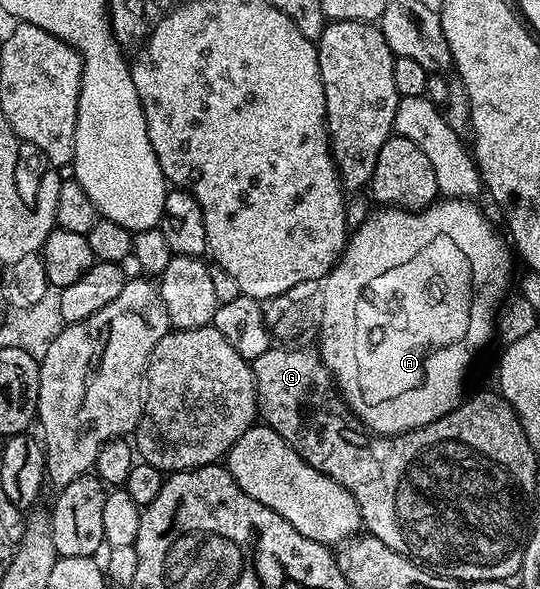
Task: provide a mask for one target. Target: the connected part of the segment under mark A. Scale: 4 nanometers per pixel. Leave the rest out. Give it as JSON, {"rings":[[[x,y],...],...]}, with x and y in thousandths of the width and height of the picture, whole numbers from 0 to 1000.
{"rings":[[[822,334],[783,355],[702,353],[689,370],[680,370],[665,385],[656,385],[644,402],[643,416],[620,453],[596,474],[600,492],[600,528],[587,559],[591,587],[587,599],[613,637],[630,676],[643,684],[650,701],[667,718],[681,723],[681,732],[702,740],[748,737],[780,727],[787,720],[809,715],[831,698],[850,691],[861,674],[857,654],[865,649],[865,633],[872,628],[872,613],[880,599],[907,577],[920,560],[920,521],[933,511],[931,497],[946,479],[946,438],[950,424],[941,406],[917,392],[917,384],[880,351],[881,345],[854,336]]]}

